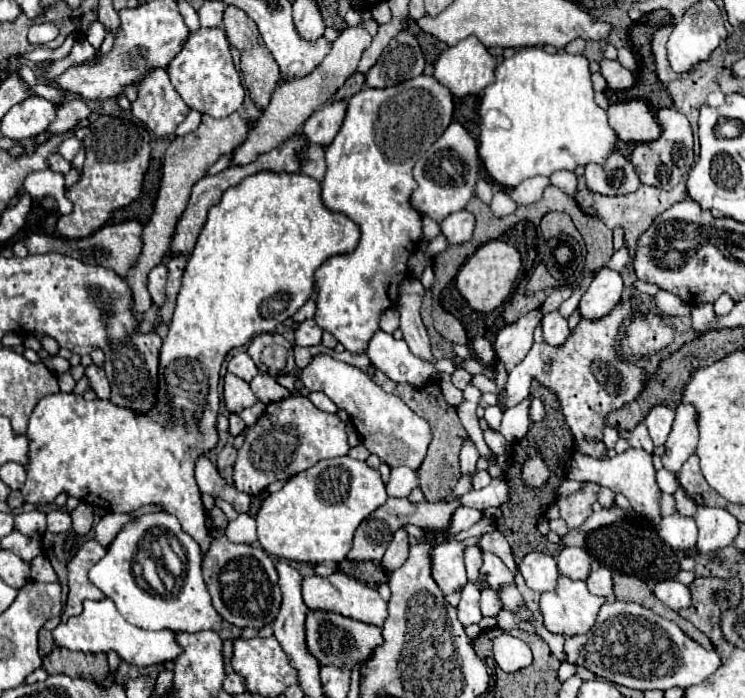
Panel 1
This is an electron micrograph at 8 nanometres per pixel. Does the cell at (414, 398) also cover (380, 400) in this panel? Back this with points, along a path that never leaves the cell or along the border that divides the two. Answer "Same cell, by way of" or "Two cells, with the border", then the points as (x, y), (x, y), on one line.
Two cells, with the border (372, 376), (372, 379), (386, 393), (397, 395), (416, 415), (425, 419), (430, 426), (432, 432), (431, 443), (428, 447), (426, 458), (417, 472)

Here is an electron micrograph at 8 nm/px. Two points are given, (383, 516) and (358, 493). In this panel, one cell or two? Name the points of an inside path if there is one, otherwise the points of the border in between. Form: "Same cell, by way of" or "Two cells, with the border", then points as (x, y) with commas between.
Two cells, with the border (347, 558), (350, 549), (352, 549), (354, 533), (358, 525), (366, 517), (369, 517), (370, 513), (384, 505), (389, 496)

